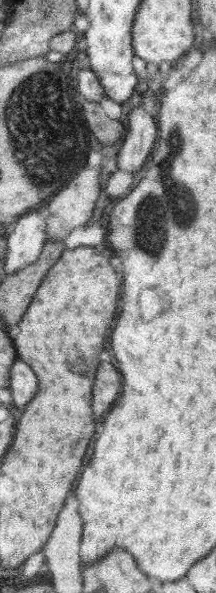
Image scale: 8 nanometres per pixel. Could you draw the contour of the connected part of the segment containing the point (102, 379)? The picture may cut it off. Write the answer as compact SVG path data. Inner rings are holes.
M102 361L94 381L94 399L92 399L94 415L102 415L112 407L112 403L120 395L120 387L122 387L120 373L110 363Z

